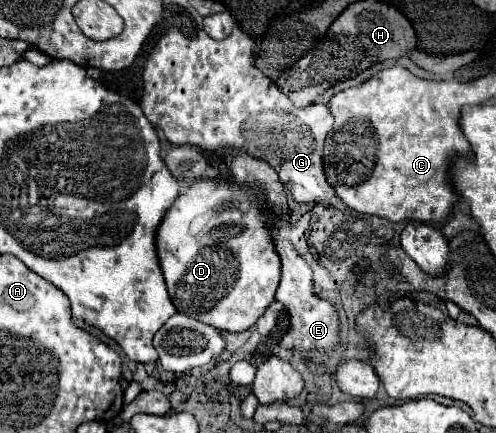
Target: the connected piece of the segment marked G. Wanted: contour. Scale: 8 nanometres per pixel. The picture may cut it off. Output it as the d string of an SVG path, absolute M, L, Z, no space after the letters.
M236 27L226 39L214 41L204 31L194 39L184 37L178 29L170 29L162 35L144 67L144 97L142 111L152 125L160 127L172 145L198 145L206 151L218 147L240 147L258 159L266 159L280 175L298 203L330 205L334 189L324 175L324 141L334 125L334 115L326 105L312 105L298 109L266 75L254 65L252 39Z

